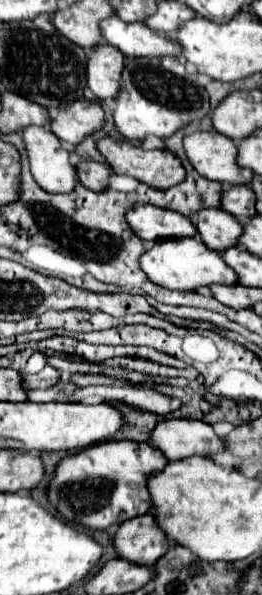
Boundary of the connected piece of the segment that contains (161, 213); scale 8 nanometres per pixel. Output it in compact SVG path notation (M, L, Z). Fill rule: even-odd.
M135 205L129 211L127 221L131 229L145 241L181 239L197 235L197 229L193 229L193 221L189 217L155 205Z

